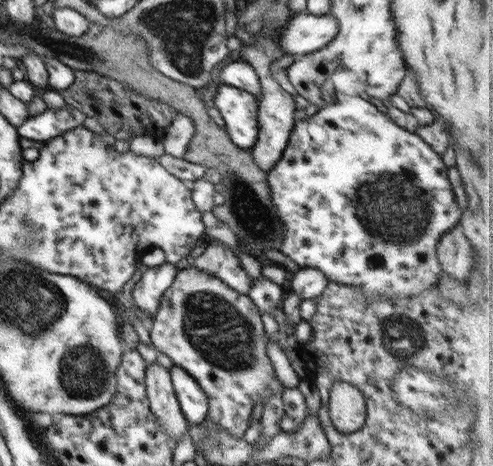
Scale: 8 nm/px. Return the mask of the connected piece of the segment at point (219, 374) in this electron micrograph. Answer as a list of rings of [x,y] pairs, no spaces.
[[[196,266],[179,270],[170,288],[166,289],[153,320],[149,327],[152,344],[159,353],[169,356],[174,365],[184,367],[193,376],[206,393],[209,405],[207,418],[226,429],[231,436],[242,440],[254,408],[264,406],[272,396],[285,390],[266,355],[268,338],[259,308],[248,295],[239,294],[213,274]]]

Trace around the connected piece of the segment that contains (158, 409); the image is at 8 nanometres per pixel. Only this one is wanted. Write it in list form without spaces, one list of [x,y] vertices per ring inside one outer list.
[[[157,362],[147,365],[145,392],[148,393],[152,413],[159,419],[159,424],[168,434],[171,445],[176,447],[176,442],[182,437],[187,426],[173,390],[169,370]]]

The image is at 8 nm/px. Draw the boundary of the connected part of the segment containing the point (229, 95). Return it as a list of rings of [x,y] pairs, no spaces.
[[[224,84],[218,87],[215,108],[220,111],[225,122],[224,129],[238,148],[251,149],[258,140],[258,103],[258,98],[245,90]]]

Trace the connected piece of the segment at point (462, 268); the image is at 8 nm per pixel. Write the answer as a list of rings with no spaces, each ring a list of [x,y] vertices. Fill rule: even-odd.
[[[461,223],[448,229],[440,237],[436,256],[441,270],[456,276],[459,281],[464,283],[471,278],[475,266],[474,250],[468,237],[463,233]]]

